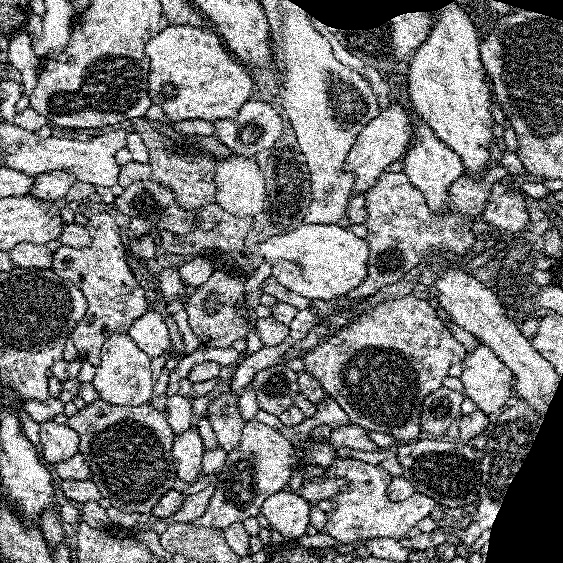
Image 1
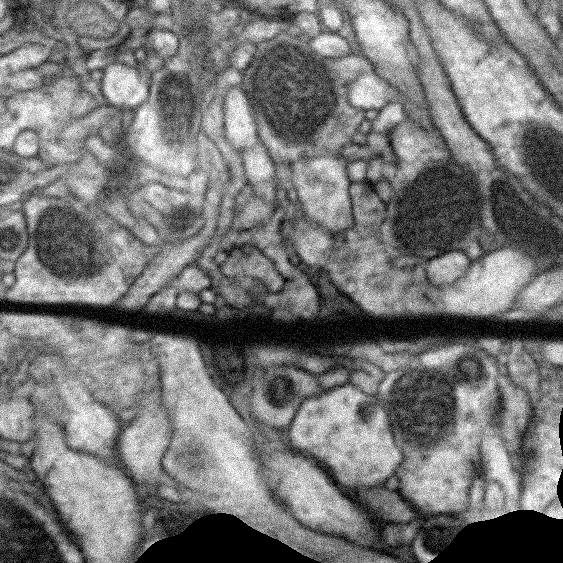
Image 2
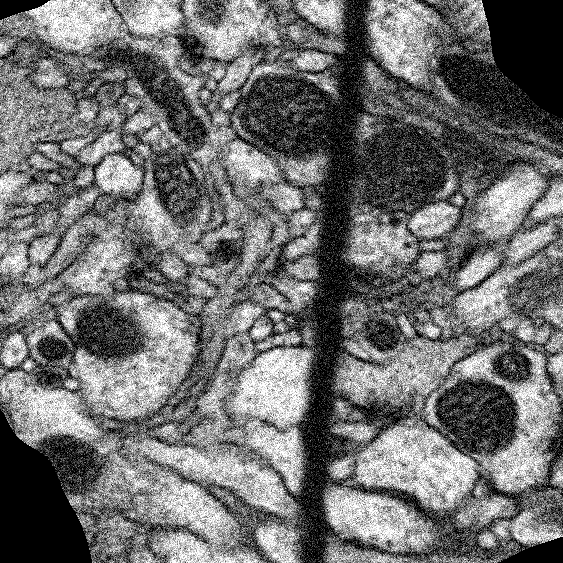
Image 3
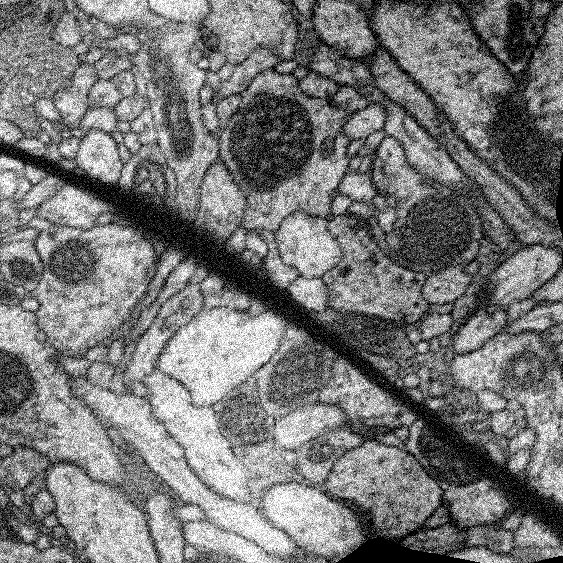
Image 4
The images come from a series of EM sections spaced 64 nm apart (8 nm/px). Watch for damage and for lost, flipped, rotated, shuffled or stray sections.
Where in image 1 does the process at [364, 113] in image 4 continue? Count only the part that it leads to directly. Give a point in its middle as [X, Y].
[59, 441]

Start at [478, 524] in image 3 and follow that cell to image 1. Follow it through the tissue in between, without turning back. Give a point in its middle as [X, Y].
[175, 7]

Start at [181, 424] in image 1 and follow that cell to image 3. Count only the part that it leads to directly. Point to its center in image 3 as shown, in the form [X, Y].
[285, 198]

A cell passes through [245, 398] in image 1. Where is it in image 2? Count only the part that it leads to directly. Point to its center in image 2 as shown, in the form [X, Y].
[198, 183]

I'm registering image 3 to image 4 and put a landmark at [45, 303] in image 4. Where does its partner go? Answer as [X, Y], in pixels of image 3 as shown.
[88, 379]

